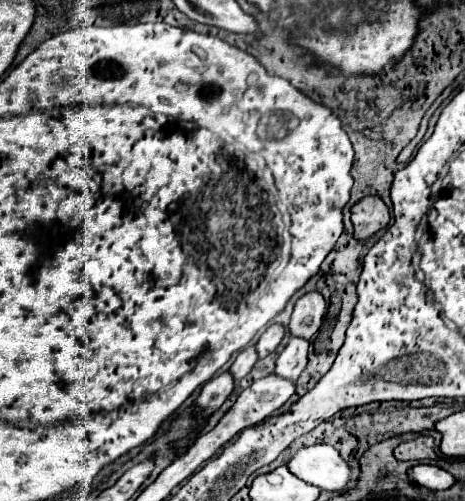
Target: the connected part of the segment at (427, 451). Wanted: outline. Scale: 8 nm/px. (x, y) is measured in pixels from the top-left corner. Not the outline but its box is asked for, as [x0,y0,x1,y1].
[395,437,435,461]

